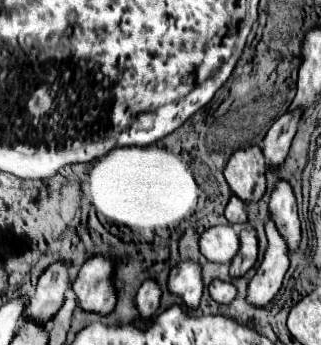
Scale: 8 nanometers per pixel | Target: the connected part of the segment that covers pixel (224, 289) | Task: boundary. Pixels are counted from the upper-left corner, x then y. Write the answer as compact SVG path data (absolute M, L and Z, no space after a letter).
M219 278L209 284L209 292L211 292L213 300L217 300L219 304L229 304L237 296L237 288L231 282L225 282Z

